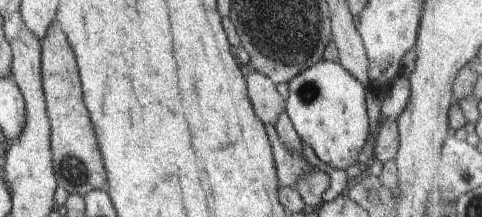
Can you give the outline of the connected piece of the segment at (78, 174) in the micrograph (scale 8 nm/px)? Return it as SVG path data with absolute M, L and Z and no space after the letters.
M56 20L48 26L46 35L41 39L41 72L50 124L53 170L58 187L66 189L69 194L81 196L92 190L108 191L98 141L94 137L94 127L82 99L78 65L66 41L66 34Z

